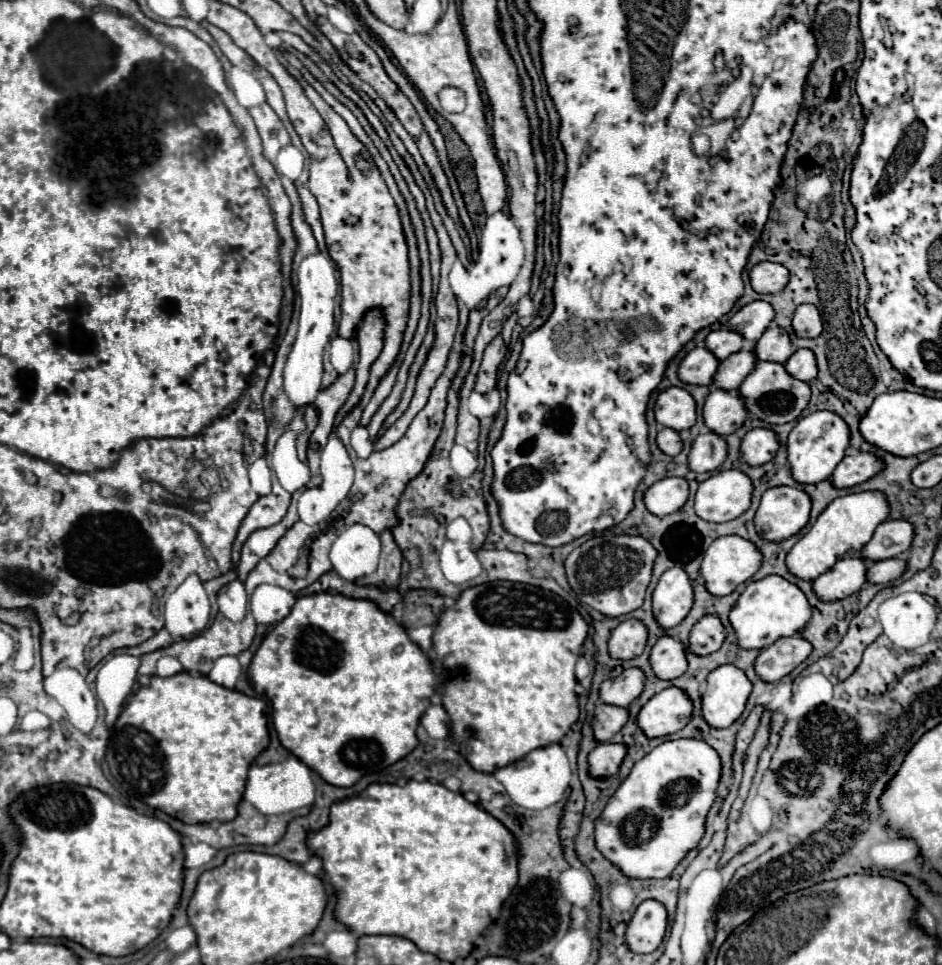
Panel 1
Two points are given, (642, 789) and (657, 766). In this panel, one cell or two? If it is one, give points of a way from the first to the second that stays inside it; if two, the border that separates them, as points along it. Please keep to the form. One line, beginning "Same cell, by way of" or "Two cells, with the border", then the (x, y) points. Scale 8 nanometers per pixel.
Same cell, by way of (651, 779)

